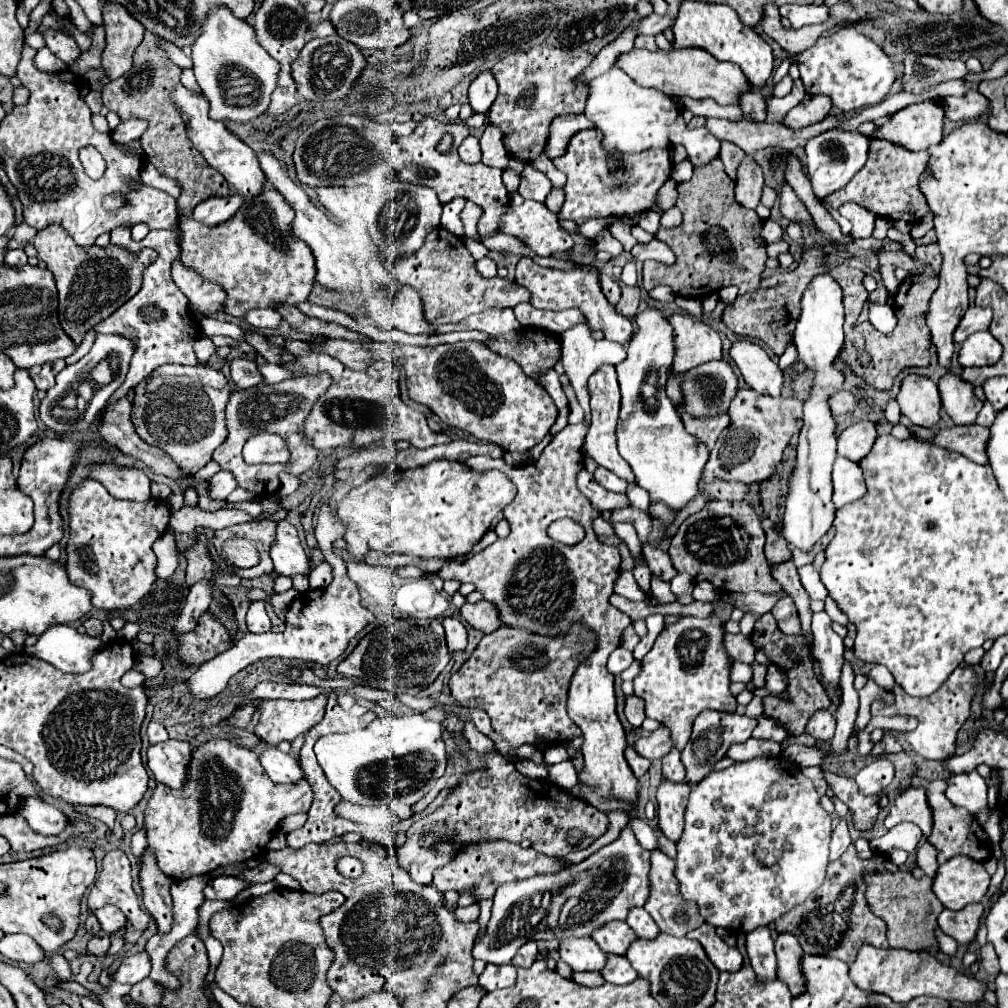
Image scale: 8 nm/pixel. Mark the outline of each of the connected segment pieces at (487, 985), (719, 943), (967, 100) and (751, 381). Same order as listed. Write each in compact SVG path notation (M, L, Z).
M488 964L484 974L480 976L480 986L486 992L494 992L500 988L512 988L514 984L516 984L516 968L512 964L508 966Z
M702 924L698 930L690 932L688 938L692 940L698 940L708 958L712 960L712 964L720 970L720 972L738 972L738 968L742 968L742 954L728 946L718 934L716 934L716 928L710 926L710 924Z
M970 88L964 96L944 96L940 98L946 118L954 122L966 122L978 118L982 112L988 112L988 100L976 88Z
M734 340L728 348L728 356L752 390L768 396L780 396L784 376L762 346L748 340Z

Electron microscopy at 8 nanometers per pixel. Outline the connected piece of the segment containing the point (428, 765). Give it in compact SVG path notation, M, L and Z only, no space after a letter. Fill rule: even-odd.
M422 714L376 718L364 730L322 736L314 750L318 764L342 798L362 806L390 806L402 798L420 802L444 776L448 762L442 724L428 720Z

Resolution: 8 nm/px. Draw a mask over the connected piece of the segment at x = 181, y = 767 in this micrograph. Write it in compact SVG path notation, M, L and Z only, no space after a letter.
M168 740L148 748L148 768L158 784L182 790L186 784L186 768L190 766L194 746L190 742Z

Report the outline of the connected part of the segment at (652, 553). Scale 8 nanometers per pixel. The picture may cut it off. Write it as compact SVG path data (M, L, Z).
M650 542L642 544L642 552L644 552L644 558L646 558L650 570L652 570L656 576L660 576L662 580L672 580L672 578L678 574L678 572L674 572L674 566L670 564L668 552L664 552L664 550L652 546Z

